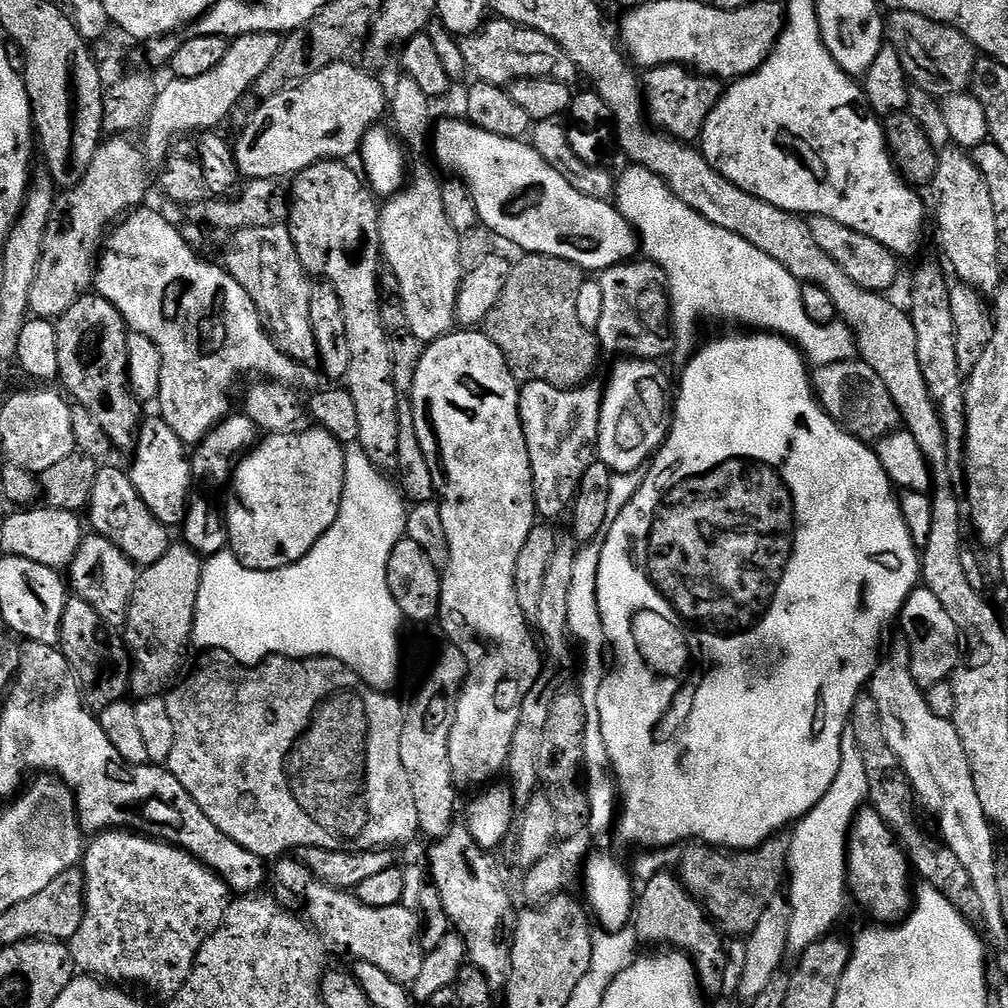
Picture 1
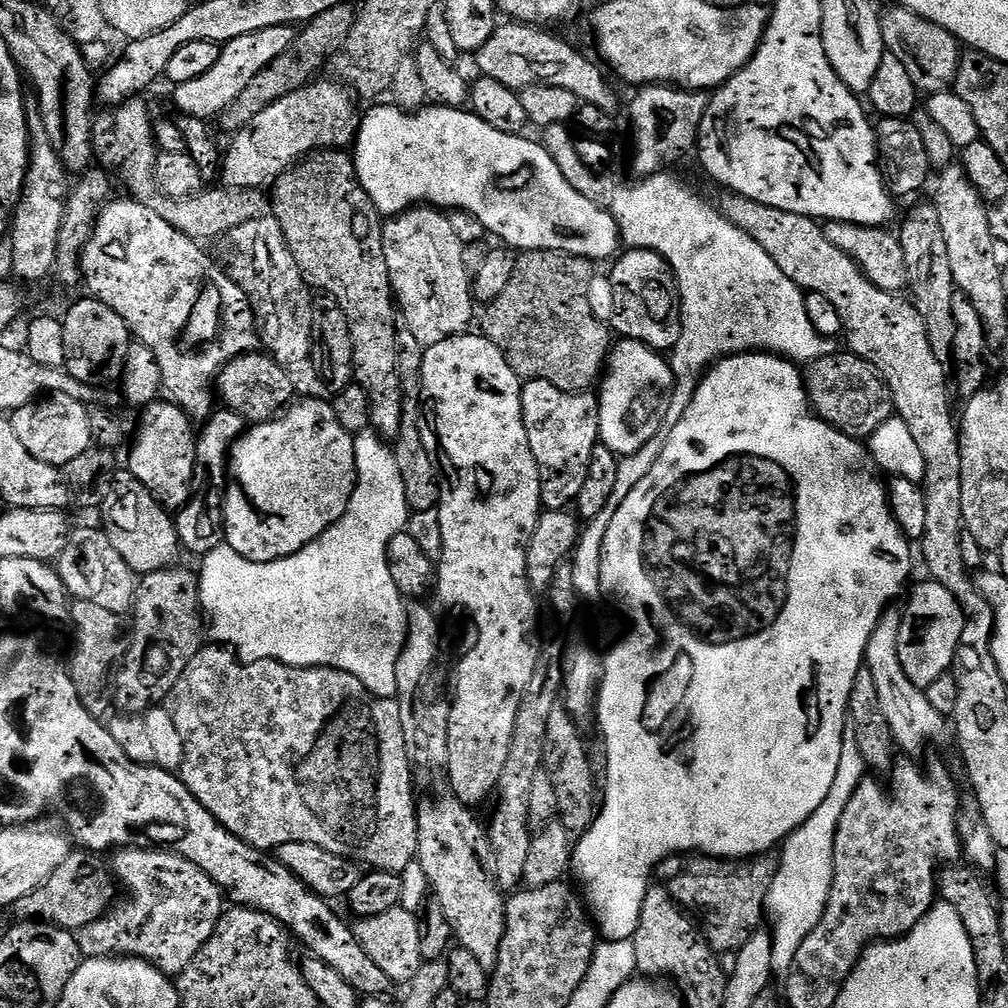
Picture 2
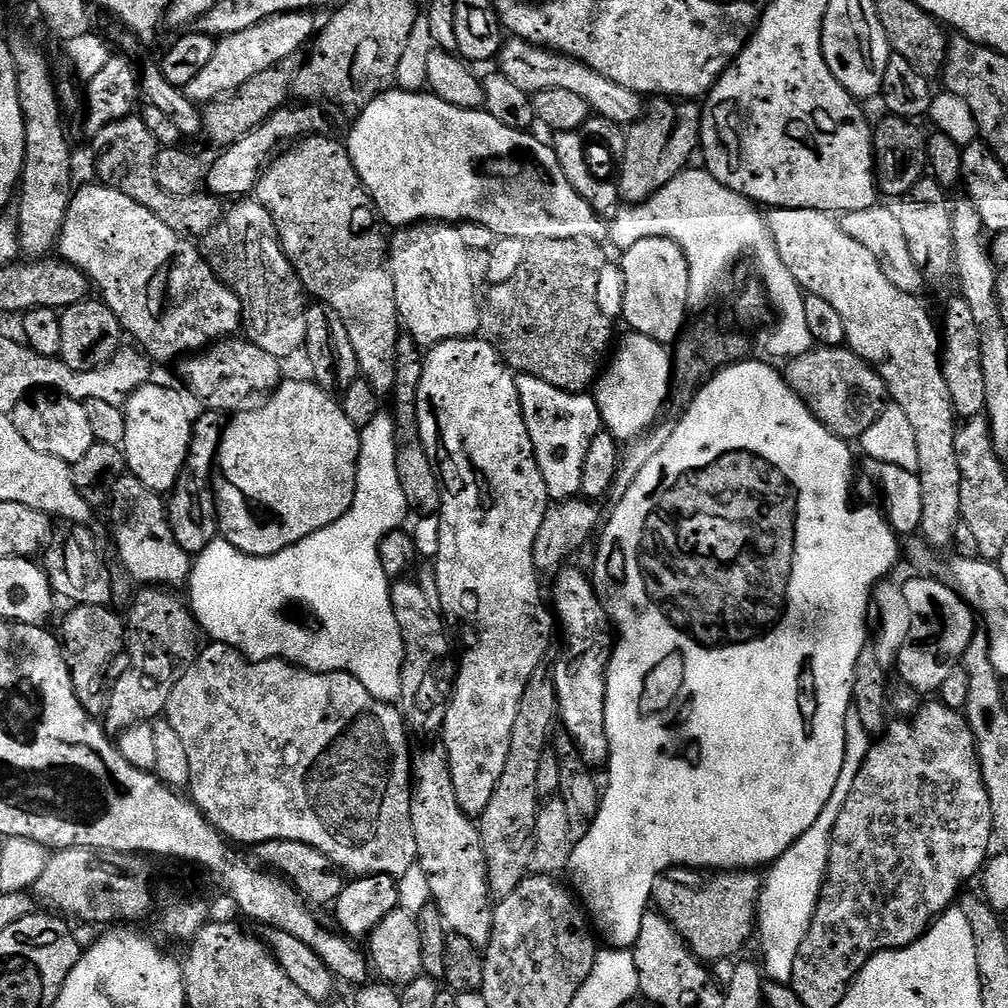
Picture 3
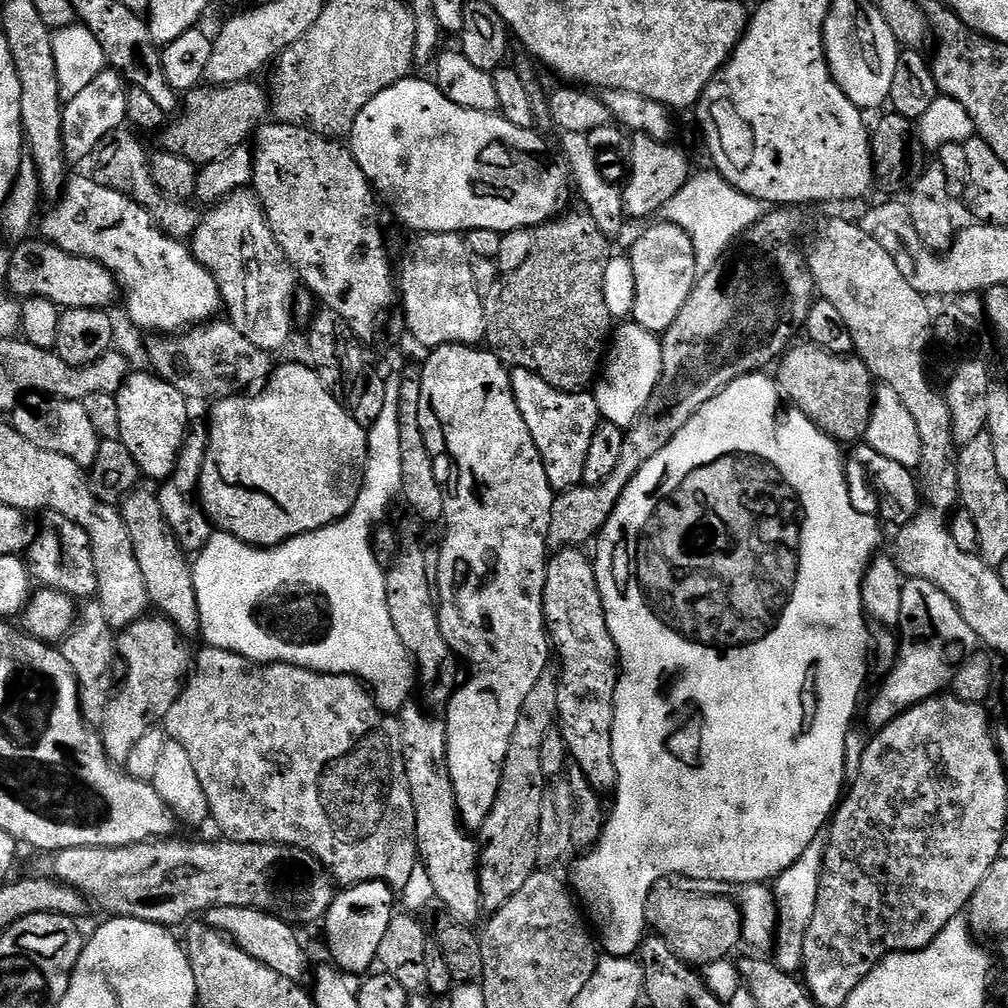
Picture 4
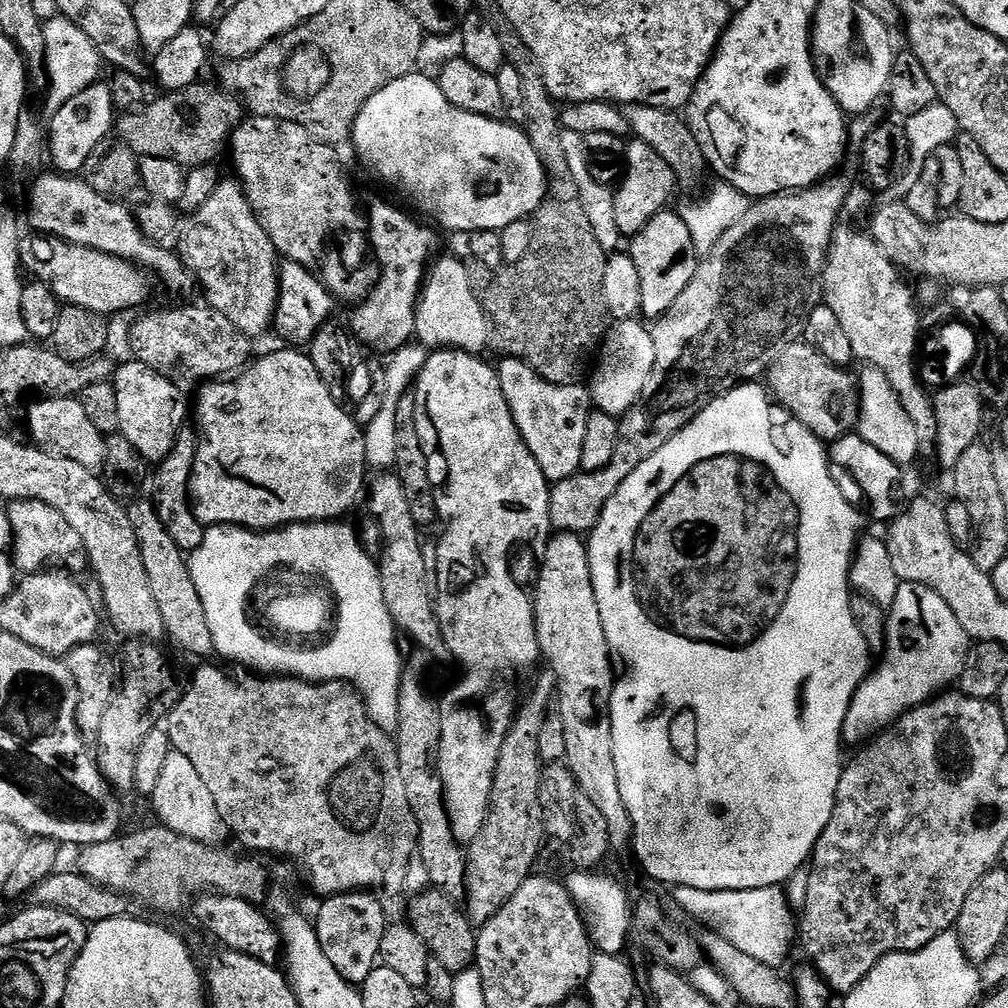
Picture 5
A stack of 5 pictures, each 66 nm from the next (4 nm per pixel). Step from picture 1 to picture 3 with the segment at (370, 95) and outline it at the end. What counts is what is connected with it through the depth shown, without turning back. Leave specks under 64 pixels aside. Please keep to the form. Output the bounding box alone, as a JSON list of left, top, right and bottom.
[206,102,328,198]

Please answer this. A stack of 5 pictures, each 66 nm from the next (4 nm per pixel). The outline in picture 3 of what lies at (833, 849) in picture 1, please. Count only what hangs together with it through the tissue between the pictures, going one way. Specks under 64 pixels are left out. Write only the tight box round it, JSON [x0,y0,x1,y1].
[757,704,872,985]

